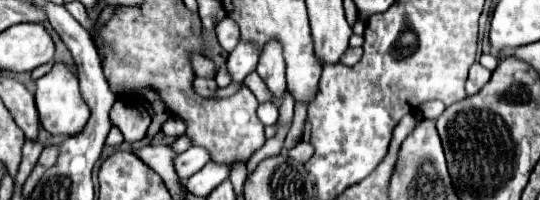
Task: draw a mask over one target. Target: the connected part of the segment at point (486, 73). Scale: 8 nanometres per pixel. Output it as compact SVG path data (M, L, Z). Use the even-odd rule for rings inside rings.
M474 62L472 68L470 68L468 82L466 82L466 92L468 92L468 96L476 94L476 92L490 80L490 76L492 76L490 70L486 70L480 62Z

